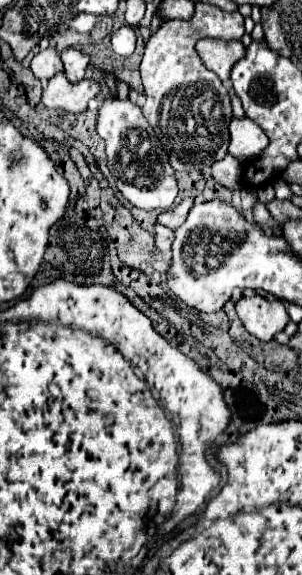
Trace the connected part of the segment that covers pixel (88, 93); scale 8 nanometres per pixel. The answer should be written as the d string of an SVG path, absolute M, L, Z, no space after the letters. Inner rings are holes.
M56 73L52 81L46 83L42 93L42 103L50 109L62 109L68 113L84 113L88 101L100 91L98 81L84 79L80 83L70 83L64 73Z

